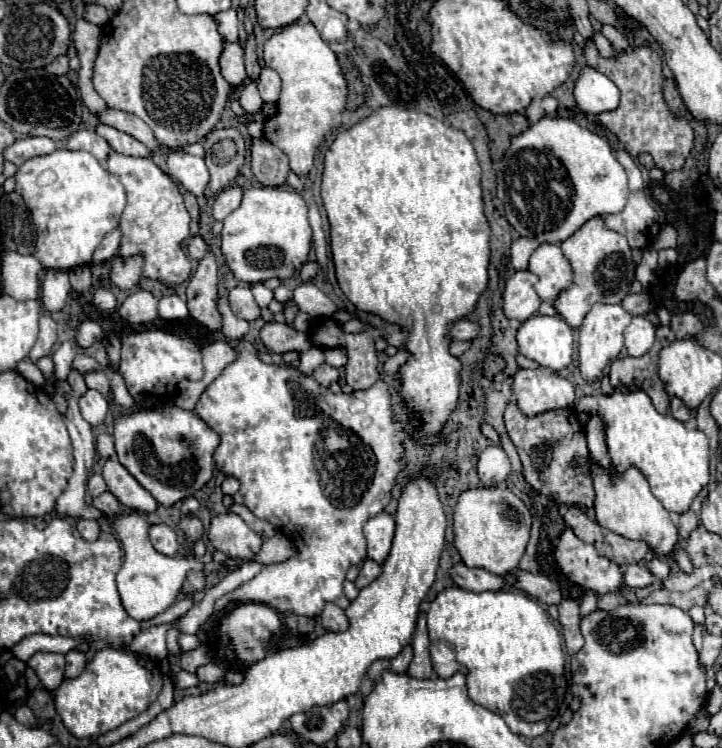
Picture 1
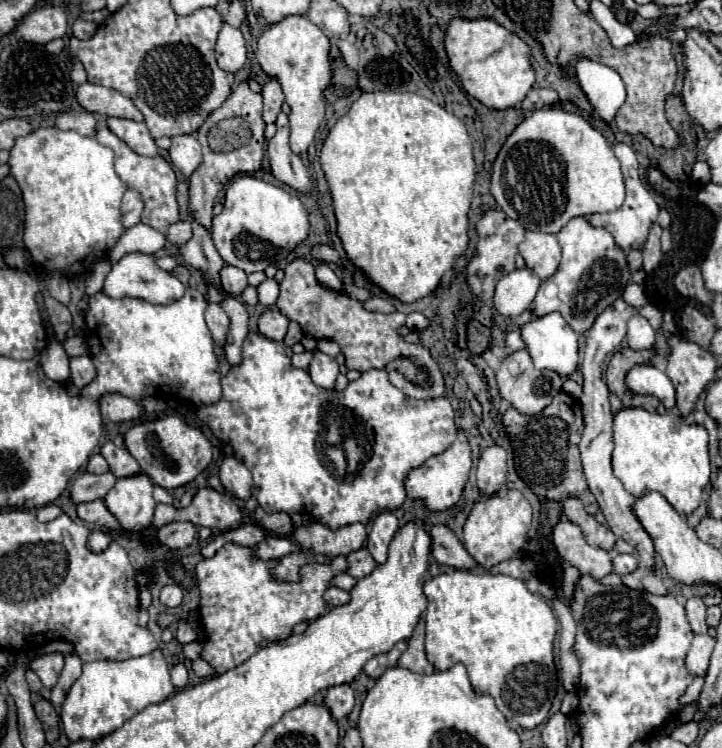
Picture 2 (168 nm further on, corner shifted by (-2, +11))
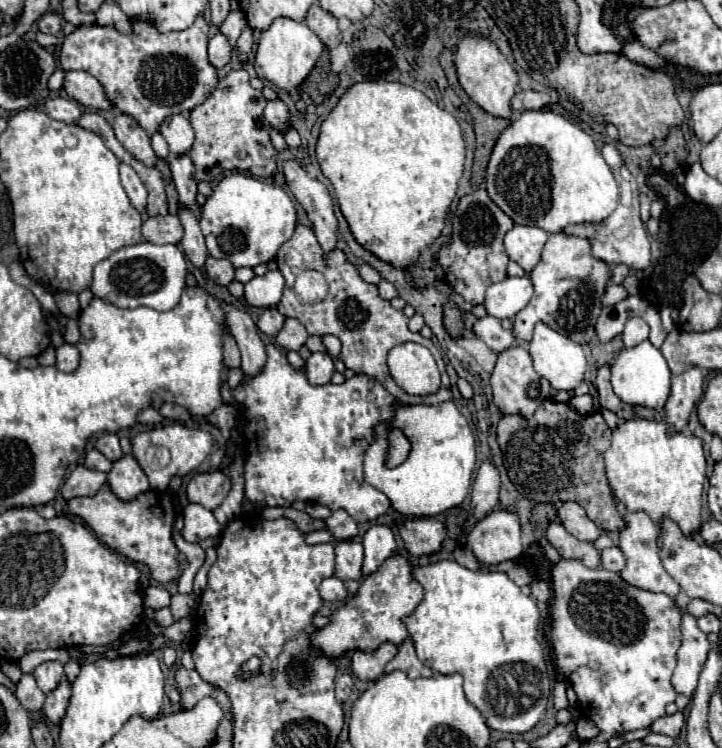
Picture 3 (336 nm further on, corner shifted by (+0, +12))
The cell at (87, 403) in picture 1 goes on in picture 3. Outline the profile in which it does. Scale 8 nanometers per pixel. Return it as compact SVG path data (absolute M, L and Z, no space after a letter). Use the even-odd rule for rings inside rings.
M62 344L60 348L56 348L56 368L60 372L74 372L74 368L78 368L78 350L72 344Z

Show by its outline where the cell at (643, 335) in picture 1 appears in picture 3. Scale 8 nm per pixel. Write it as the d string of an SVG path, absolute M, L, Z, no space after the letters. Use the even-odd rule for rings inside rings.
M630 318L630 320L626 322L624 332L622 332L624 346L626 346L626 348L632 348L632 346L636 346L636 344L648 340L648 332L650 332L650 328L648 328L648 324L646 324L644 320Z

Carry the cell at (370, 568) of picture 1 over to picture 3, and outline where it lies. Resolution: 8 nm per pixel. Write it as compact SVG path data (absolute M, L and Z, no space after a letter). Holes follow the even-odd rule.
M356 540L336 542L336 576L340 580L358 580L362 576L364 550Z

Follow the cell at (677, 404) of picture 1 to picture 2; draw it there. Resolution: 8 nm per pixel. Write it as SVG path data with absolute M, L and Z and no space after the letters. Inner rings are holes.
M636 365L636 369L628 371L628 389L634 393L650 393L658 397L666 409L672 409L676 405L676 391L672 381L662 373L660 369L650 369L654 365Z

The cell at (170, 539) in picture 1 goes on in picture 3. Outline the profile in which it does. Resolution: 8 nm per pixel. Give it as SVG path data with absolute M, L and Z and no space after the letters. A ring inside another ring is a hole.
M188 504L184 510L184 530L182 536L186 542L202 542L210 536L218 536L222 526L216 522L214 514L198 504Z

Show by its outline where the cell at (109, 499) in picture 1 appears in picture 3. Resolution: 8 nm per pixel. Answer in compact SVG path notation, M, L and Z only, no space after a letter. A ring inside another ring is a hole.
M76 466L62 486L62 496L66 500L76 498L76 496L94 496L102 484L106 484L104 472L90 470L84 466Z

